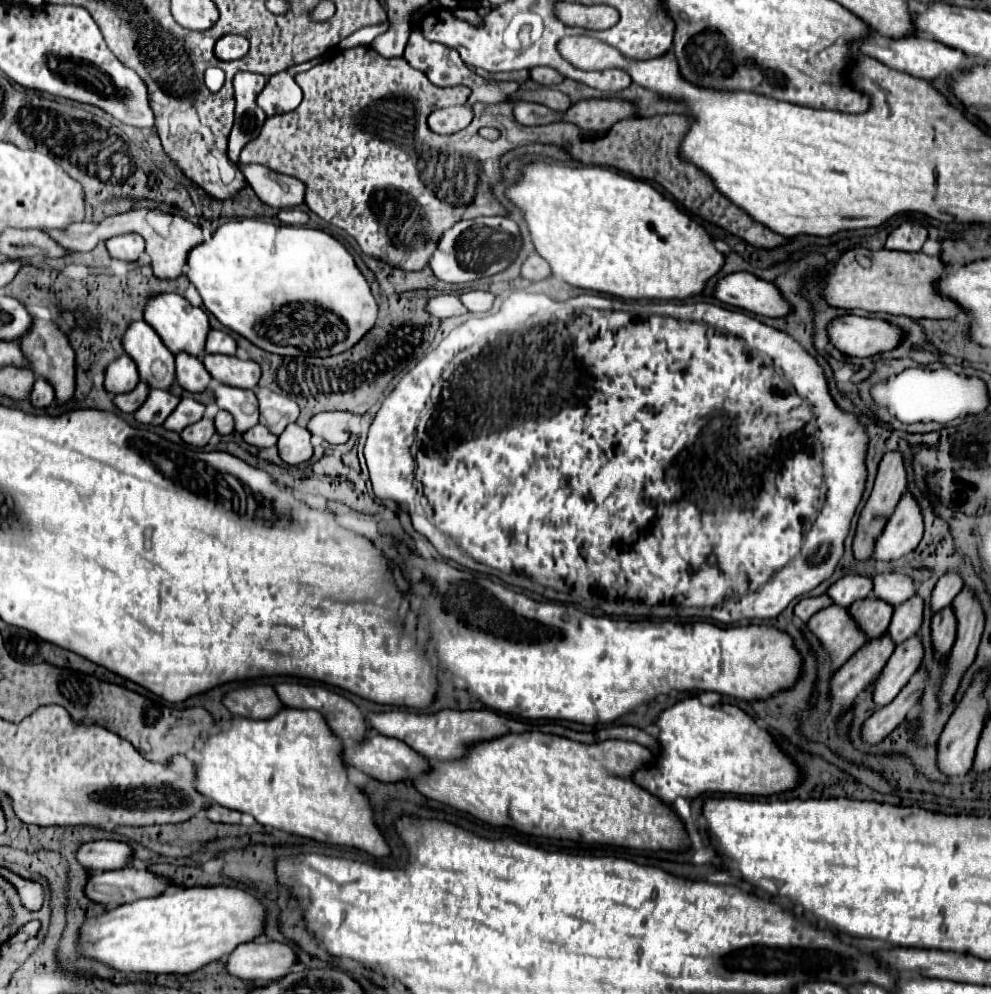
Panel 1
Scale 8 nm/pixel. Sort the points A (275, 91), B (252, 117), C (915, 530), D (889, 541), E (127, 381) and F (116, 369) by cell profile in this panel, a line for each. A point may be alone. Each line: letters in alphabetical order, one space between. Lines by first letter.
A
B
C D
E F

